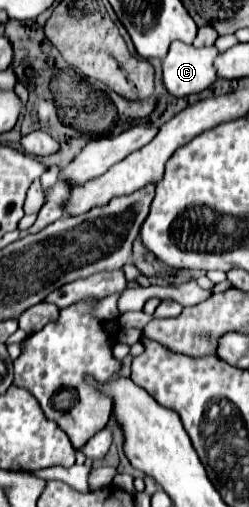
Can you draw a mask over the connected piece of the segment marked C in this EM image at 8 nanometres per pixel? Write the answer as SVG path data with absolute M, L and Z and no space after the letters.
M181 41L171 43L169 53L163 59L163 87L173 97L185 97L201 93L217 79L213 61L217 57L215 47L193 47Z

